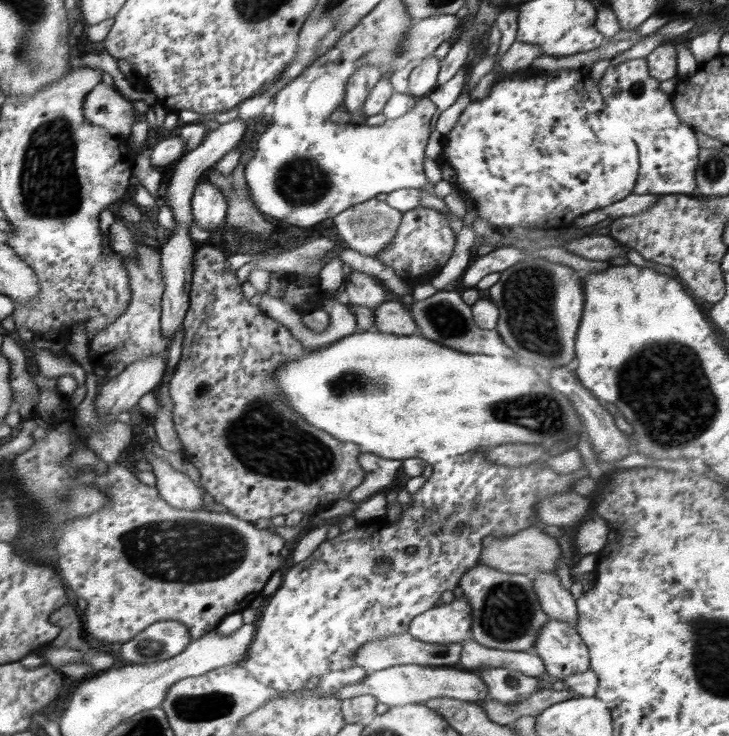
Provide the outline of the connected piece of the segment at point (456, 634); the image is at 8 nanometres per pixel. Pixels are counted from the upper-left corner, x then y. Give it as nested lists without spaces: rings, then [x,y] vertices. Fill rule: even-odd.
[[[464,596],[450,604],[438,604],[409,622],[408,634],[428,644],[461,643],[471,638],[472,608]]]

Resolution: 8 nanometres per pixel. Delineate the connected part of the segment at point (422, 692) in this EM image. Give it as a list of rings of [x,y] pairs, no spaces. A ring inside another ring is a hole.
[[[404,664],[374,671],[372,674],[366,675],[362,681],[342,686],[333,693],[342,701],[360,695],[372,695],[382,704],[393,707],[410,703],[423,703],[436,697],[448,697],[473,703],[487,697],[488,687],[475,672],[457,670],[455,666],[428,667],[418,664]]]

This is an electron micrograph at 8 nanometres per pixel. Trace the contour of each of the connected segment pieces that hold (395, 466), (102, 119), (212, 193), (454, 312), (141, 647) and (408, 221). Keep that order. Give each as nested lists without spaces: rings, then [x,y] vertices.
[[[362,453],[359,463],[364,470],[364,480],[348,496],[348,500],[359,503],[378,492],[385,493],[389,490],[402,466],[402,461],[381,458],[371,453]]]
[[[97,84],[86,96],[85,118],[96,126],[104,126],[110,134],[130,136],[130,126],[136,118],[134,106],[130,116],[130,102],[115,86]]]
[[[205,182],[195,189],[191,200],[193,222],[204,230],[216,230],[225,222],[228,204],[226,198],[212,183]]]
[[[454,289],[452,291],[437,291],[425,300],[414,300],[408,306],[408,311],[412,313],[412,317],[418,325],[418,334],[422,334],[424,337],[438,342],[438,344],[466,353],[501,355],[516,360],[517,354],[504,344],[495,328],[488,330],[478,327],[473,319],[471,306],[464,303],[460,292],[456,292]]]
[[[160,620],[144,628],[132,640],[122,642],[122,658],[130,664],[156,663],[180,654],[192,635],[177,620]]]
[[[418,206],[402,214],[396,236],[376,257],[386,266],[393,268],[396,276],[413,288],[420,282],[431,282],[438,271],[445,268],[454,247],[456,236],[450,228],[447,216],[434,208]]]

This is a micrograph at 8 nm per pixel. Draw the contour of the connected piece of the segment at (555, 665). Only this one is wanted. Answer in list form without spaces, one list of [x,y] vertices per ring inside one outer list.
[[[549,618],[542,626],[533,649],[542,658],[546,671],[556,678],[568,678],[590,669],[588,647],[576,627]]]

